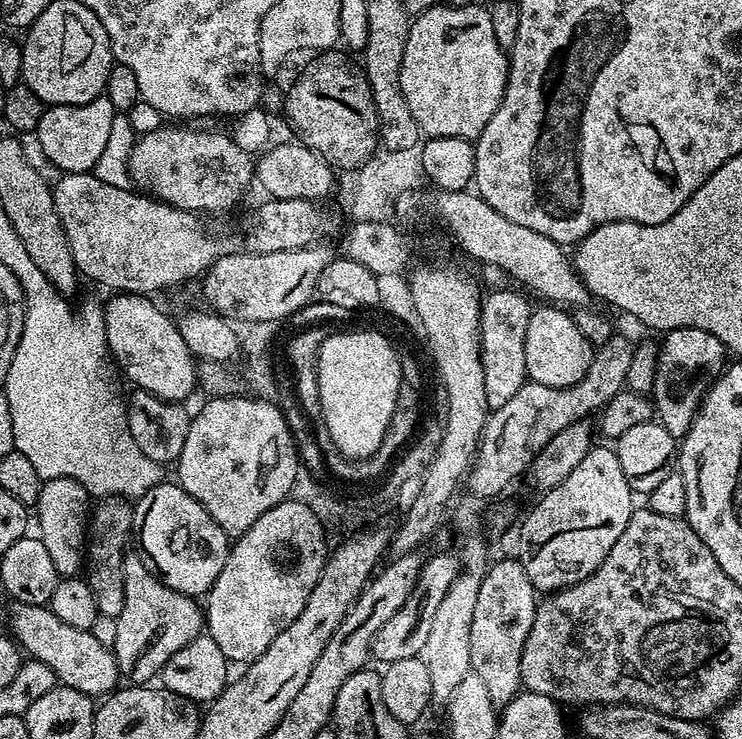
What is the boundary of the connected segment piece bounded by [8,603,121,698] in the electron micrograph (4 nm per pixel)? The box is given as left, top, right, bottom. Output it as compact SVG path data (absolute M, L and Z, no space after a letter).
M13 603L11 607L8 624L12 627L12 639L31 659L50 666L63 687L73 688L93 698L103 698L117 687L121 674L116 664L116 655L109 645L98 642L92 631L69 626L52 612L51 607L42 604Z

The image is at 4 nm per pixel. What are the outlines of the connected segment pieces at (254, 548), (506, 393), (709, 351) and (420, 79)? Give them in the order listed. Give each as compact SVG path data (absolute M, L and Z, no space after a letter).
M289 498L266 510L250 530L235 537L222 574L206 594L206 632L218 642L218 650L228 661L237 660L244 666L257 660L302 614L330 555L324 531L325 525L308 504Z
M501 286L489 291L480 301L482 379L486 382L489 409L506 406L506 402L510 402L510 398L514 398L514 394L518 394L518 390L522 390L528 380L526 329L530 327L534 308L528 305L529 297L523 291L520 292L511 292L508 286Z
M671 328L663 333L658 347L660 353L650 399L655 419L666 430L666 434L679 442L690 430L709 386L724 371L726 349L718 338L714 338L714 334L706 334L706 330L697 328Z
M440 2L436 7L419 13L408 26L400 85L406 106L410 106L410 114L414 114L414 122L418 122L421 133L428 138L457 136L475 141L482 134L486 122L494 118L494 110L498 110L504 97L508 58L509 53L498 46L498 38L494 38L492 13L487 7L483 8L480 2L473 2L470 6L450 6Z

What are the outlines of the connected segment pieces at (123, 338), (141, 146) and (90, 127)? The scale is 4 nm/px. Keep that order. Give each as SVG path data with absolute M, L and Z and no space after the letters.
M116 294L113 300L106 304L104 308L104 322L106 325L106 348L116 359L118 367L124 371L124 376L130 383L141 392L149 392L173 402L187 401L187 396L192 391L197 391L198 381L196 378L197 361L192 355L192 351L182 342L179 323L175 319L171 320L158 305L155 299L144 294Z
M158 128L135 141L128 160L131 183L141 191L149 192L155 199L184 211L200 214L232 209L254 182L255 163L251 153L236 144L231 135L222 131L203 132L189 128Z
M106 95L94 98L85 104L54 104L45 107L34 133L40 152L53 164L65 172L91 172L92 167L105 149L106 141L117 114L116 107Z

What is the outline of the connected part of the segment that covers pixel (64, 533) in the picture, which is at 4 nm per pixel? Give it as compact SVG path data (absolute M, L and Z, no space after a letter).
M54 478L41 483L40 493L34 505L34 520L35 523L36 520L40 523L38 539L46 546L50 559L54 561L54 570L58 570L58 574L62 578L75 577L85 567L86 533L89 531L90 508L87 508L84 503L89 503L89 500L90 497L87 490L77 480Z

